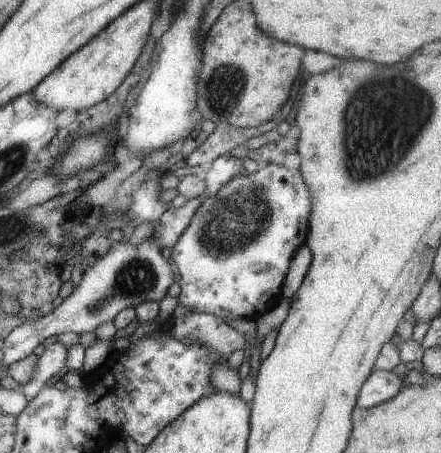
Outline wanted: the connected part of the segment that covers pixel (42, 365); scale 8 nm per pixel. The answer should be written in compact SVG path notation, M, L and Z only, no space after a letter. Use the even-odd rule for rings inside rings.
M55 342L46 346L44 353L37 359L33 379L22 389L23 395L27 397L27 403L33 401L47 381L67 365L67 352L67 347L61 343Z

